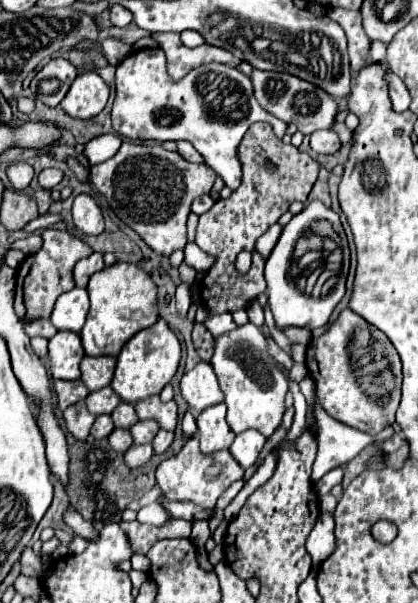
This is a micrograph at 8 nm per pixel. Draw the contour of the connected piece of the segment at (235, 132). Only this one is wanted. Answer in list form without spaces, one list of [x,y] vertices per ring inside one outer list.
[[[143,49],[143,51],[133,51],[131,55],[127,55],[115,71],[115,103],[113,103],[113,111],[111,111],[111,121],[113,121],[113,129],[127,137],[127,139],[155,139],[155,141],[189,141],[205,159],[205,163],[223,177],[225,185],[229,189],[237,189],[241,185],[241,161],[239,161],[239,145],[241,139],[245,137],[245,133],[249,131],[249,127],[257,121],[265,121],[271,123],[271,127],[275,129],[275,135],[283,137],[287,125],[273,117],[269,111],[265,111],[255,95],[253,95],[253,85],[249,81],[247,75],[243,75],[239,69],[235,67],[227,67],[227,65],[219,65],[219,63],[209,63],[203,67],[197,67],[195,71],[187,73],[183,79],[173,81],[167,75],[167,61],[165,61],[165,53],[161,49]]]

